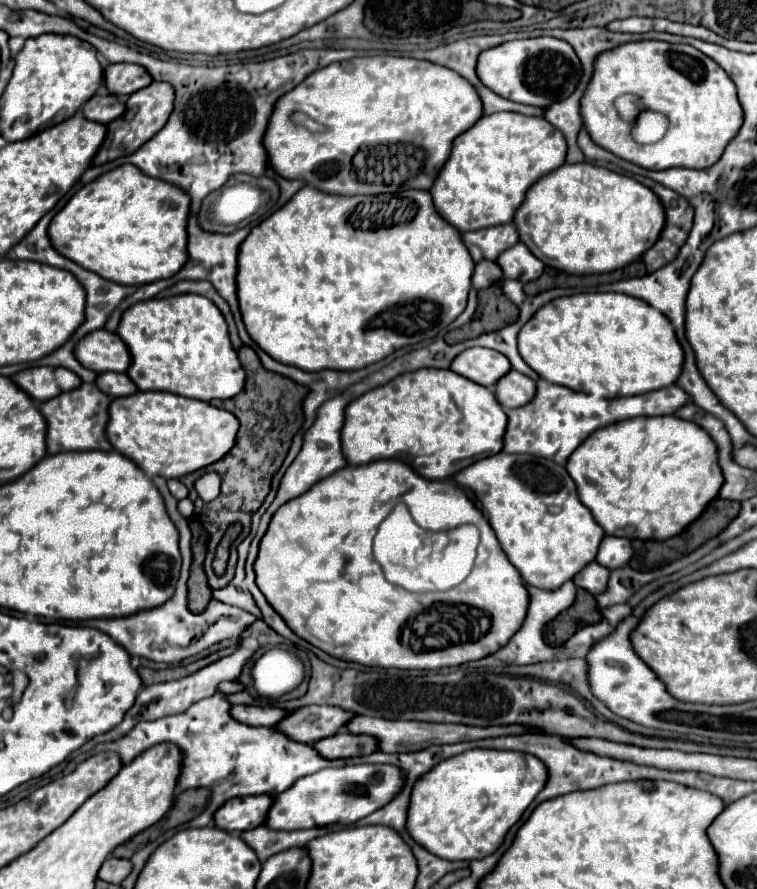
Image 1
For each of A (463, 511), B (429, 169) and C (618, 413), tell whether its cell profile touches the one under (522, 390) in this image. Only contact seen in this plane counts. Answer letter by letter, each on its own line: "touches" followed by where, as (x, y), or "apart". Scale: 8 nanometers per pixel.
A: apart
B: apart
C: touches (525, 404)

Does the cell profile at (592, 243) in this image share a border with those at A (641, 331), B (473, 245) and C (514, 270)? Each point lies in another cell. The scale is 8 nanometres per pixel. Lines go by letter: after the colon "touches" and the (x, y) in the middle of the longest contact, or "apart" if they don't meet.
A: apart
B: touches (517, 231)
C: touches (532, 253)

